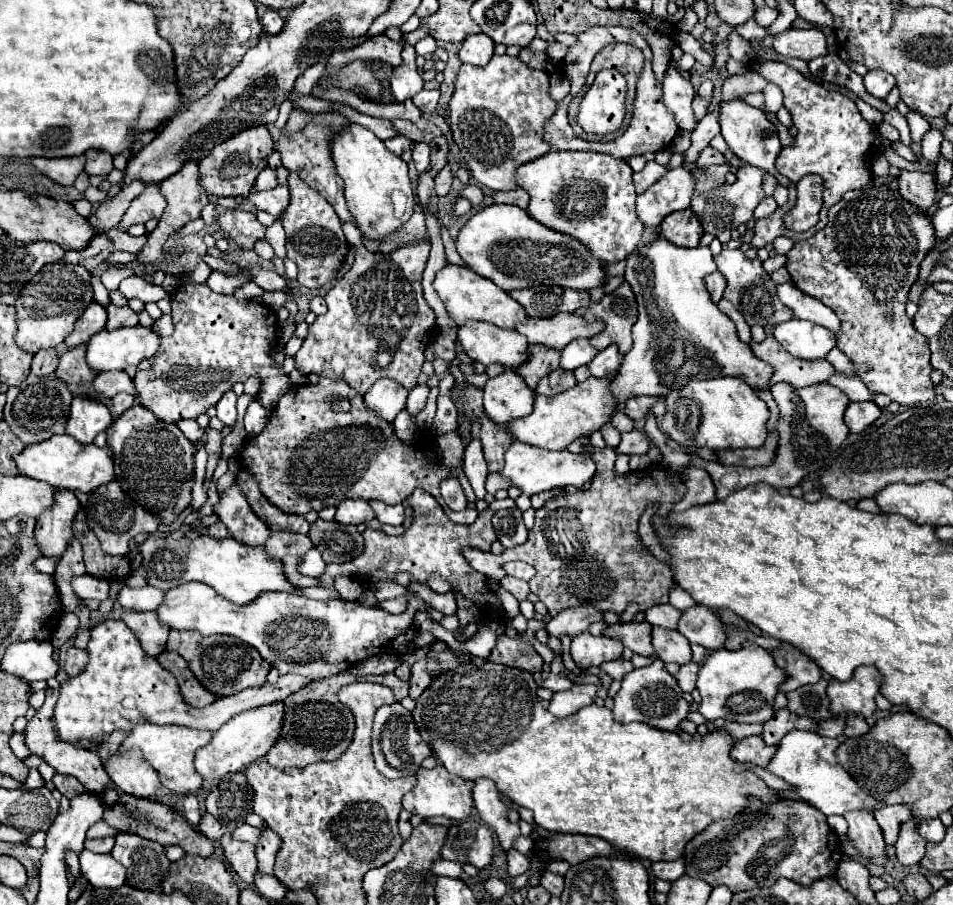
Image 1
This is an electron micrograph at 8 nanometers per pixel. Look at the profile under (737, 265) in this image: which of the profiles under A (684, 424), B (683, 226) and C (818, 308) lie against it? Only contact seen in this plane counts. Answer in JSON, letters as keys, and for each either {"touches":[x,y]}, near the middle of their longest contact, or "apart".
{"A":"apart","B":"apart","C":{"touches":[783,302]}}

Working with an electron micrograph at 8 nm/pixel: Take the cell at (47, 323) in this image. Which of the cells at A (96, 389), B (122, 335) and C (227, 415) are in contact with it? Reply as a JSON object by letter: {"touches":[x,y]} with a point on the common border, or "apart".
{"A":"apart","B":"apart","C":"apart"}

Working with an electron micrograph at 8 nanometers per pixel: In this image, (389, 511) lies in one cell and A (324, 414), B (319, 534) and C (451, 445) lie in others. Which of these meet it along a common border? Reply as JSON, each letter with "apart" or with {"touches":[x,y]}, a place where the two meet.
{"A":{"touches":[385,502]},"B":"apart","C":"apart"}

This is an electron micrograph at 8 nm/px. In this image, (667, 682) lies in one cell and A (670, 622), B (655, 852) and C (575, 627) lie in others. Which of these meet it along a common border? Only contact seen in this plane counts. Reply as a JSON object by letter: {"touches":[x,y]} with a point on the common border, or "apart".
{"A":"apart","B":{"touches":[641,722]},"C":"apart"}

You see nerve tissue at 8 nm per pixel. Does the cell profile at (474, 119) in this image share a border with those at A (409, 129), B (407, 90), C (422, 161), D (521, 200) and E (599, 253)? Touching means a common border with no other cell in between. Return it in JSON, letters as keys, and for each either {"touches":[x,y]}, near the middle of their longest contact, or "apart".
{"A":"apart","B":"apart","C":"apart","D":{"touches":[505,190]},"E":{"touches":[523,163]}}

